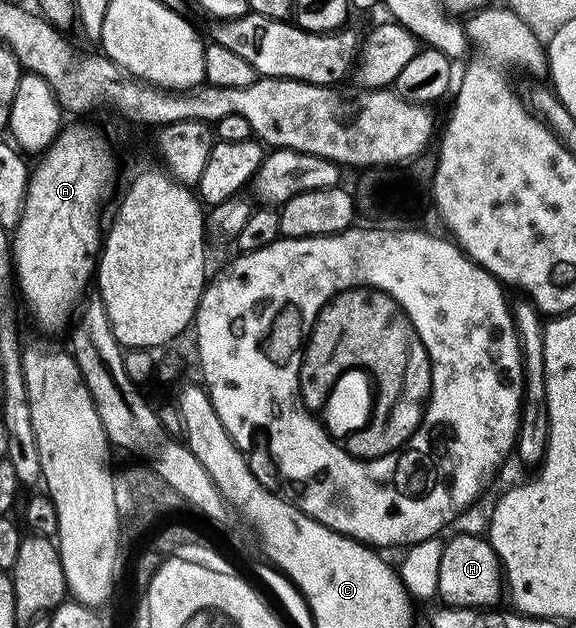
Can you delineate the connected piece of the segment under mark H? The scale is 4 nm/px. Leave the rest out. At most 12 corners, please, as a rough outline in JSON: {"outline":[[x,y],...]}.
{"outline":[[458,535],[440,564],[441,602],[494,609],[502,562],[489,538]]}

